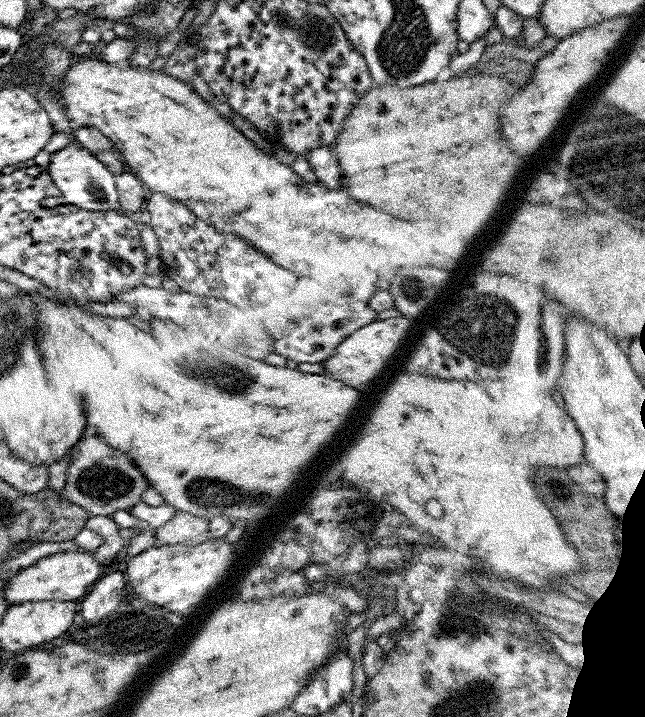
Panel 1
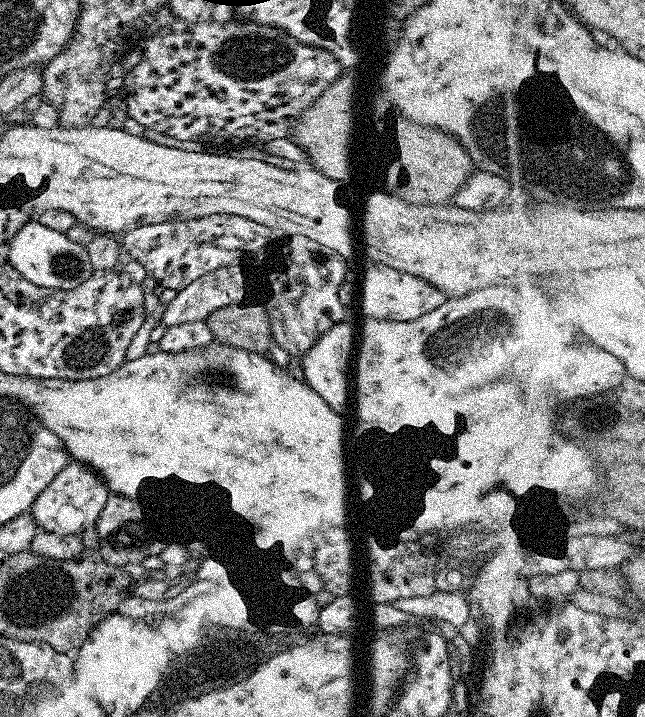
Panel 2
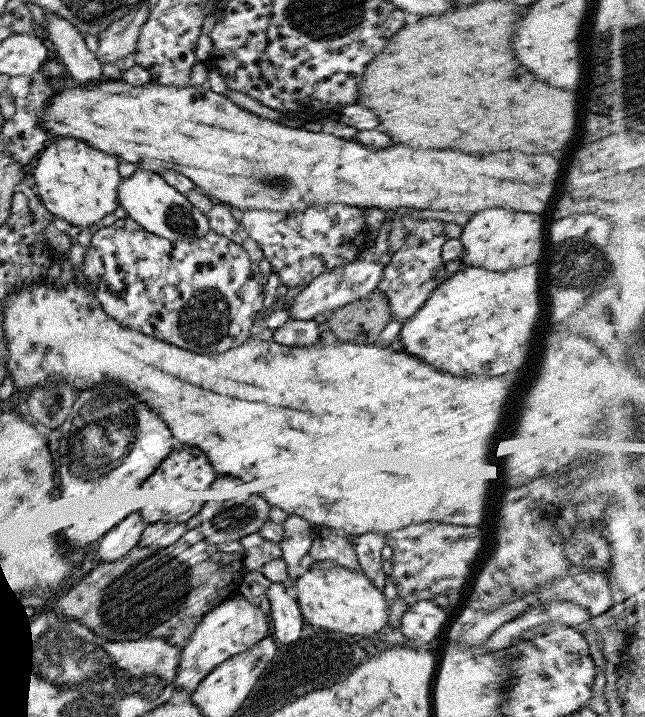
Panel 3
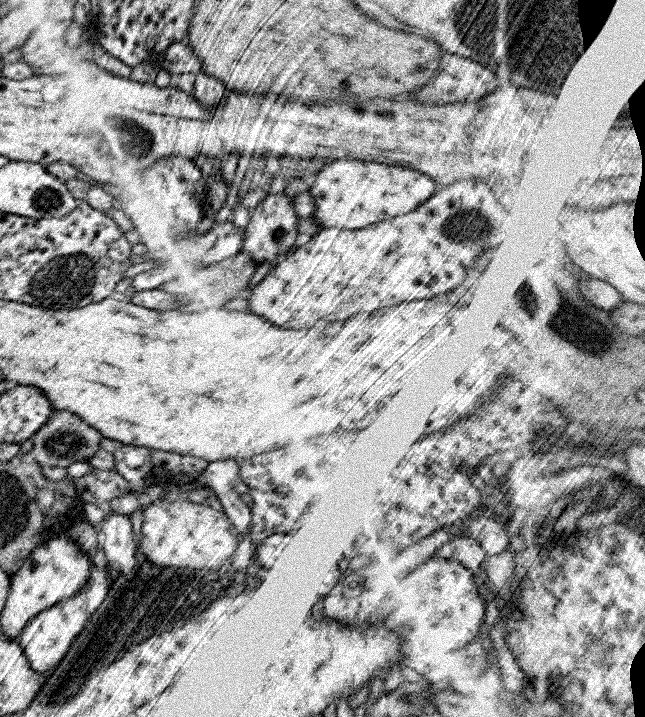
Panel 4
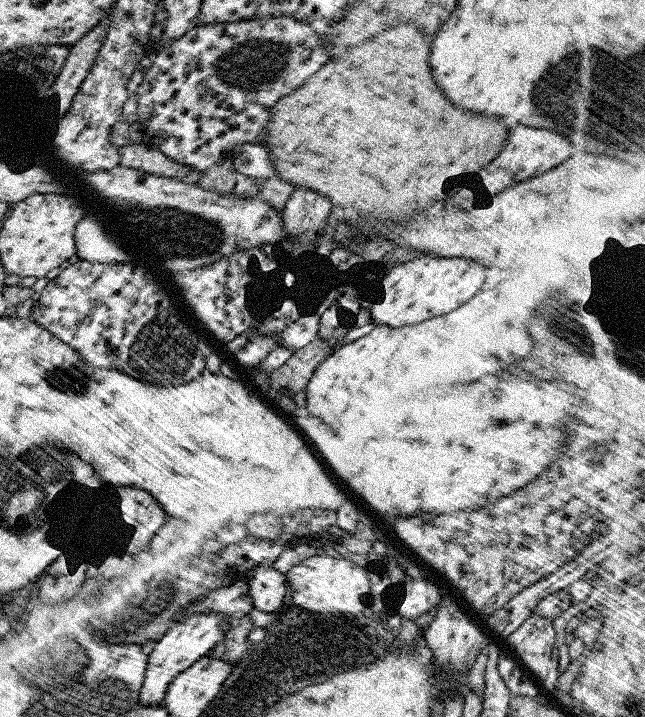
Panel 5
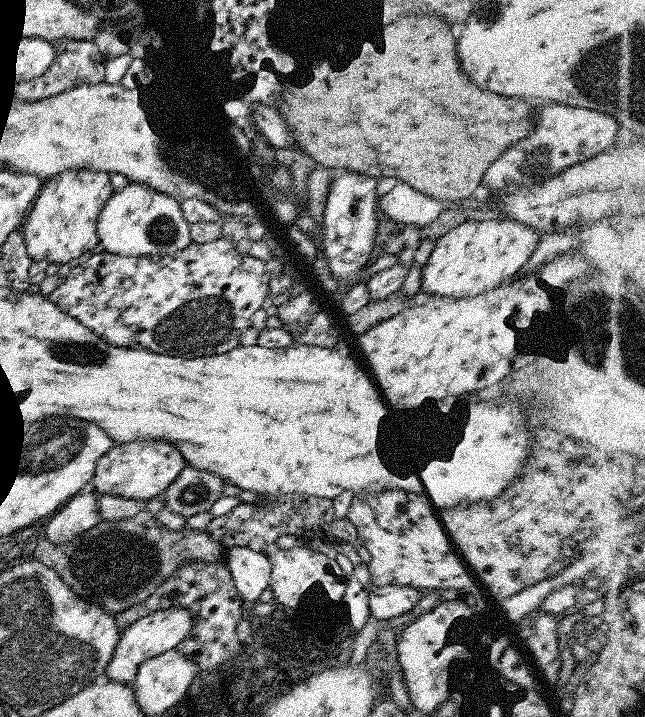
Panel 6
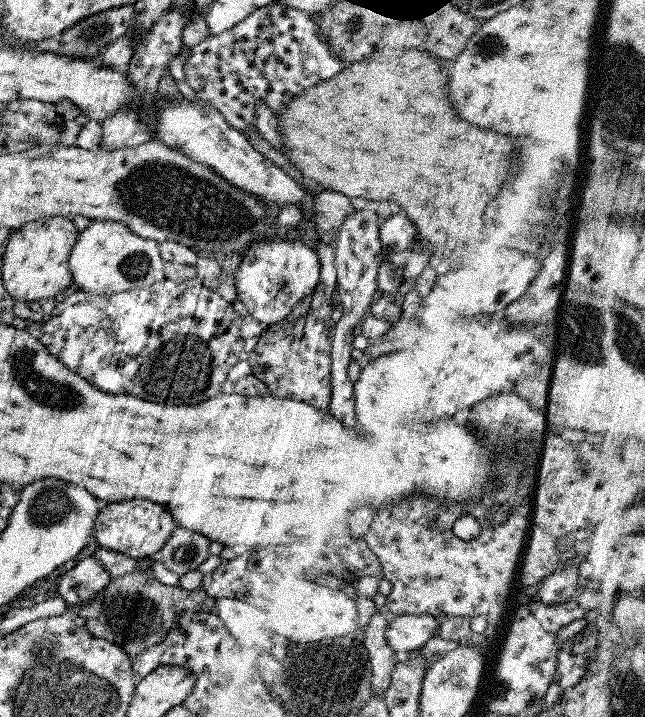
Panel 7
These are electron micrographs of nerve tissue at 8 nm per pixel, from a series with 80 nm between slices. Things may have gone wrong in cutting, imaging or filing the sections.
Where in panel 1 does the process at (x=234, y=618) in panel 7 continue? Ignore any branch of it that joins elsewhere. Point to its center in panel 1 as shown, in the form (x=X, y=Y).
(x=104, y=595)

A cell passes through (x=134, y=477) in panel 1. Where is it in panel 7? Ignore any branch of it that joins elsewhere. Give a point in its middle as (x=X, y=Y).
(x=186, y=550)

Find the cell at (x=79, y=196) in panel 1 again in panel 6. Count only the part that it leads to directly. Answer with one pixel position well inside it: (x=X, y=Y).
(x=136, y=222)

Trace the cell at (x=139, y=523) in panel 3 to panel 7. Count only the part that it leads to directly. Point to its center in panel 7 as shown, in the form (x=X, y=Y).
(x=86, y=581)

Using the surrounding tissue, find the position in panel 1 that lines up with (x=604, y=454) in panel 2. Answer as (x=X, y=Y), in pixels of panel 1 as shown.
(x=557, y=523)

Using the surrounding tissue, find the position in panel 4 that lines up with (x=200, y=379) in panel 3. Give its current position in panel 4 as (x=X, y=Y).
(x=51, y=329)

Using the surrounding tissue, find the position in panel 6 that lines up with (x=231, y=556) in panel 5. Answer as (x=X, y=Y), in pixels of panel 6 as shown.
(x=222, y=534)

